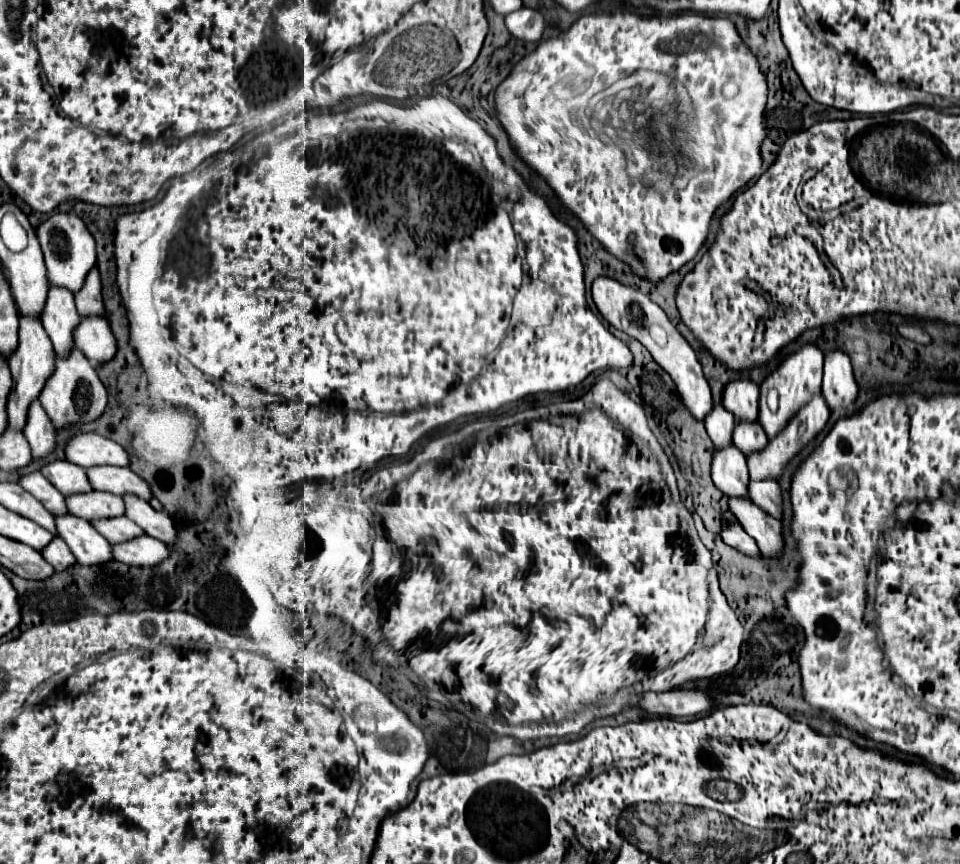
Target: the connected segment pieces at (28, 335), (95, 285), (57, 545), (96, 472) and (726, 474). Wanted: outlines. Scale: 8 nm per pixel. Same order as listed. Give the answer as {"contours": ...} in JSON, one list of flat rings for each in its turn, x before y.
{"contours":[[[20,314,20,328,18,328,18,346,8,356,8,366,12,372,12,390,8,396,8,424,16,428,24,428,26,424,26,410,34,398,38,398,40,390,44,388,44,382,48,374,52,374,52,362,54,362,54,348,46,334,46,330,40,326,40,322,34,316]],[[94,266,86,278,82,288,74,294,78,314,100,314,104,316,104,304,102,304,102,294,100,294,100,274,98,268]],[[54,536,54,538,48,542,48,546,44,546,44,550,42,550,40,554,42,554,44,560,50,562,56,570,64,570,64,568,68,568,68,566,72,566,72,564,76,562,76,558,74,558,74,554,68,550,66,542,64,542,62,538,58,538,58,536]],[[90,466,86,468,86,478,94,490,106,490,112,494,136,494,144,500,150,500,150,488,148,484,136,476,130,468,122,466]],[[734,444,714,448,712,456,712,480,726,496,744,494,748,496,748,466,744,452]]]}

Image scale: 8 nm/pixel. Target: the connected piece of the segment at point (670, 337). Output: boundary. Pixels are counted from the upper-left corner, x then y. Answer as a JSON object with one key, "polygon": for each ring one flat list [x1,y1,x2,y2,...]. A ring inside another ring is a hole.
{"polygon":[[598,276,594,280,594,284,592,284,592,298,594,298,594,304,600,310,600,314,614,328,626,332,628,336,636,338,638,342,642,342,648,348,652,358,676,382,678,394,680,394,682,402,688,406,688,410,694,414,694,418,704,420,704,414,708,414,708,410,712,408,712,394,710,394,708,380,704,378,702,366,700,366,700,362,696,358,696,352,686,342,686,338,676,330,676,326,670,322,666,312,658,304,654,304,646,294,642,294,638,288,620,284,618,280,606,278,606,276]]}

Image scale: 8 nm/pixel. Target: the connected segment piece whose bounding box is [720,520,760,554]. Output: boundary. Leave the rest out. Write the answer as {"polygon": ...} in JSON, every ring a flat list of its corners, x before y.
{"polygon":[[724,520,720,536,728,546,732,546,744,554,760,554,756,540,752,536,748,536,744,532,744,528,740,526,740,522,736,522,736,520]]}

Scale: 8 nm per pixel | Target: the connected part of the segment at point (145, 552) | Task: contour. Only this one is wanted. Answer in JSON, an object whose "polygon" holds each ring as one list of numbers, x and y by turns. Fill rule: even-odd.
{"polygon":[[140,534,130,540,112,544,112,554,116,560,134,566,156,566,156,562,162,562,168,556,168,548,164,542,148,534]]}

